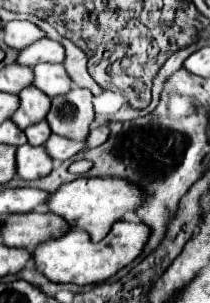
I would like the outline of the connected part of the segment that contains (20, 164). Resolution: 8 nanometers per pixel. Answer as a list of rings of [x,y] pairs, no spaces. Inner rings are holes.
[[[29,143],[17,147],[17,175],[21,179],[41,179],[49,175],[53,169],[53,159],[45,153],[45,149],[33,147]]]

